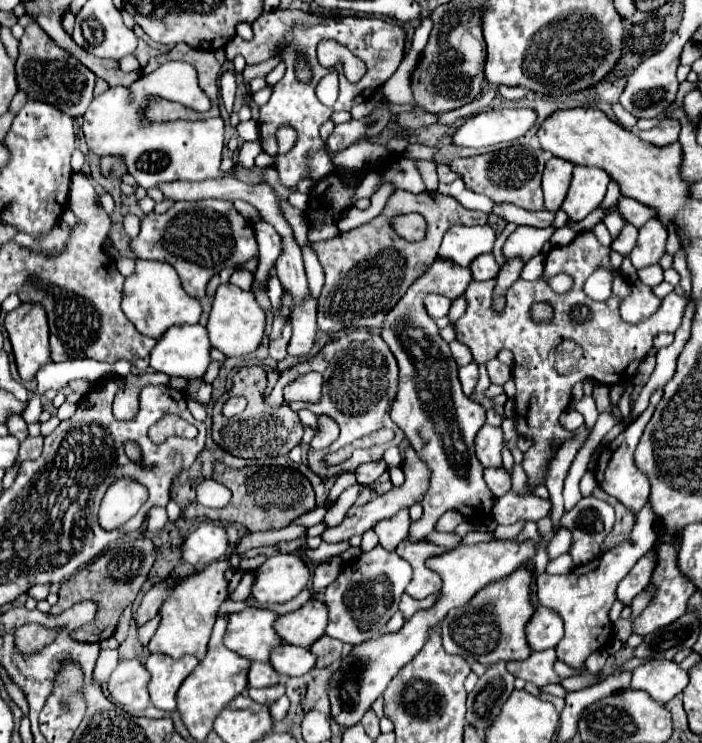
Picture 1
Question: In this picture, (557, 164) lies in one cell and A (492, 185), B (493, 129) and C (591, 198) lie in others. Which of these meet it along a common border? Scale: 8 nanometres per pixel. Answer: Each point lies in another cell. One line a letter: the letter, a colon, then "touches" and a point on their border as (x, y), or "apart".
A: touches (541, 183)
B: apart
C: touches (568, 186)

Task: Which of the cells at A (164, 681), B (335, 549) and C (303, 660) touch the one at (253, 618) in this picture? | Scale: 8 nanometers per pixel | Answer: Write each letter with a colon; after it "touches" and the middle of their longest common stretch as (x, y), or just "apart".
A: apart
B: apart
C: touches (271, 651)

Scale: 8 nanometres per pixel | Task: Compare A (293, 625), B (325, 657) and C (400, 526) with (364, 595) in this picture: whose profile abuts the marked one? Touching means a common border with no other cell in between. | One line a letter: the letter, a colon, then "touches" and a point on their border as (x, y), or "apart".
A: touches (327, 617)
B: touches (334, 637)
C: touches (386, 549)

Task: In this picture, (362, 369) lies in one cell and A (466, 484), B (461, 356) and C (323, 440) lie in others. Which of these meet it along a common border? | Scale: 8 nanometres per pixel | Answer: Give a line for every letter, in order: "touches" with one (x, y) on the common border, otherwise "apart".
A: touches (397, 385)
B: apart
C: touches (335, 424)

